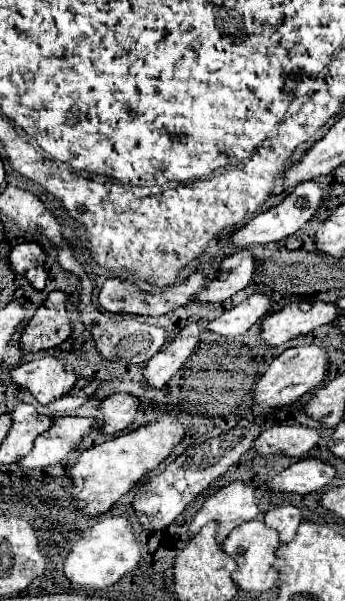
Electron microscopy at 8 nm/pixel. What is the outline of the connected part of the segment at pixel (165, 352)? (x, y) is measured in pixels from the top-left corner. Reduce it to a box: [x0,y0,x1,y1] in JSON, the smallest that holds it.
[143,322,203,388]

